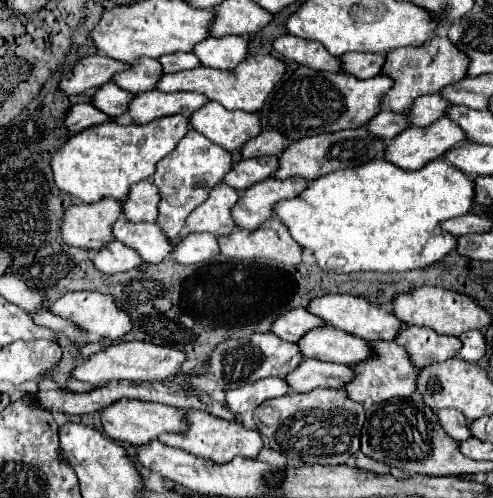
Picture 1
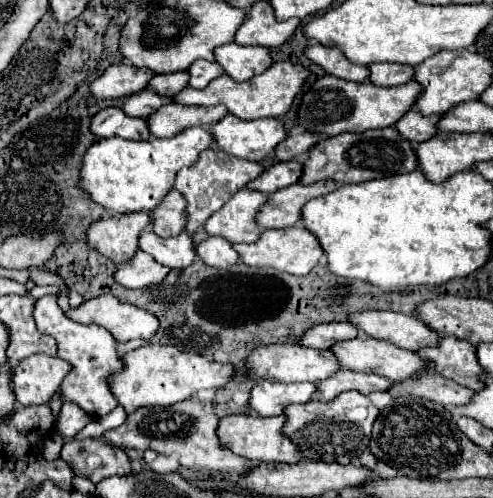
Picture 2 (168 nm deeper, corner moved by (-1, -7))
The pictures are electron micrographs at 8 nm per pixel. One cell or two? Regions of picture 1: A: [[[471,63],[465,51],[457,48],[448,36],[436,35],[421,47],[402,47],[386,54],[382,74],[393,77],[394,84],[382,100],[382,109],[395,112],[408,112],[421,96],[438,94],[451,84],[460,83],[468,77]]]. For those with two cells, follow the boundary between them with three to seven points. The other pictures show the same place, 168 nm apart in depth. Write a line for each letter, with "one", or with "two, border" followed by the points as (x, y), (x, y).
A: one

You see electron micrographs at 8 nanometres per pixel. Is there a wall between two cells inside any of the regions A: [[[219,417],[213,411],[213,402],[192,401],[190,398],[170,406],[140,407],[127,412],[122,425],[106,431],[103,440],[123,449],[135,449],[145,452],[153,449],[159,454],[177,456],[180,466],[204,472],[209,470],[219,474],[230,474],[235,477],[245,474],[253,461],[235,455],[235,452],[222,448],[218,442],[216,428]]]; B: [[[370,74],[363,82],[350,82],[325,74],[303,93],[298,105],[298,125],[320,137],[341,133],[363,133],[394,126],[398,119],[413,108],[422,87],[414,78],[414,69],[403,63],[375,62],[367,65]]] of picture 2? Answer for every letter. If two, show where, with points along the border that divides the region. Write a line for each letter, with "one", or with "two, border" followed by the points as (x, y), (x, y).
A: one
B: two, border (368, 80), (379, 86), (400, 85), (410, 79), (412, 80)

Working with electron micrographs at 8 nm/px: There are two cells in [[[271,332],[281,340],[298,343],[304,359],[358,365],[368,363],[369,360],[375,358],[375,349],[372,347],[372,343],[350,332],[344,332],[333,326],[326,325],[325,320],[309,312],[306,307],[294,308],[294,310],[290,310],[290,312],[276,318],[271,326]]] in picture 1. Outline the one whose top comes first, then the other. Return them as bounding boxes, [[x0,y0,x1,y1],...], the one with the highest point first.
[[271,307,326,343],[298,325,375,365]]

